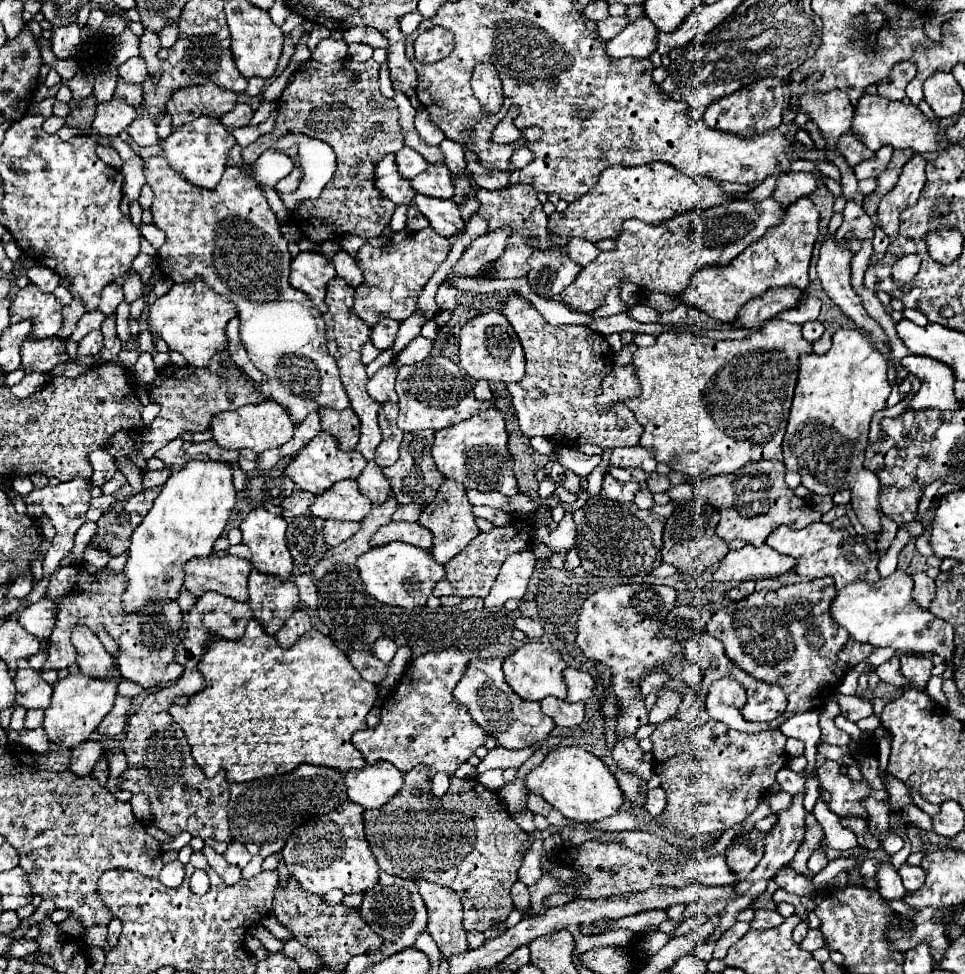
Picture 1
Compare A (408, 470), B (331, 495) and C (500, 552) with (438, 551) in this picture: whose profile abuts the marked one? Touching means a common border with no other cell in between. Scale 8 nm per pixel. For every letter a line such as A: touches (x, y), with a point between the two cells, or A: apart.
A: touches (436, 493)
B: apart
C: touches (461, 550)

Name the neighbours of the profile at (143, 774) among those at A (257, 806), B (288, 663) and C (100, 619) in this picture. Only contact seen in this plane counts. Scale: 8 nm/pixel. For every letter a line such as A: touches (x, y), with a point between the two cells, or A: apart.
A: touches (227, 812)
B: touches (215, 774)
C: touches (174, 681)

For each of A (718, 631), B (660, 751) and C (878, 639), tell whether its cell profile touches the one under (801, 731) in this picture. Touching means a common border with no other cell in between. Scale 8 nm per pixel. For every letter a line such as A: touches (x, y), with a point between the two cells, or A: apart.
A: touches (798, 714)
B: touches (782, 732)
C: apart

